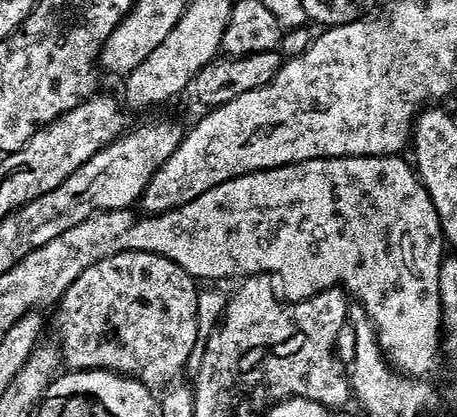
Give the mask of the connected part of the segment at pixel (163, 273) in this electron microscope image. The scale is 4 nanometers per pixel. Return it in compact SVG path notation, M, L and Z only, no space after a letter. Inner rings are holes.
M116 252L94 262L63 292L68 295L68 304L76 304L76 316L80 316L80 364L108 364L105 372L131 376L156 390L171 385L187 366L192 351L194 356L201 339L196 287L193 276L162 254Z

